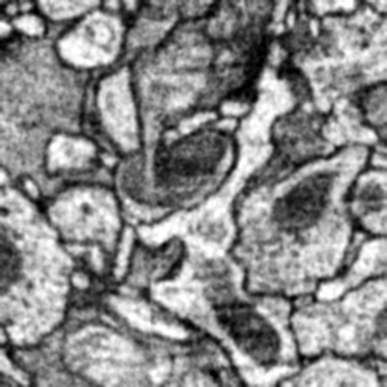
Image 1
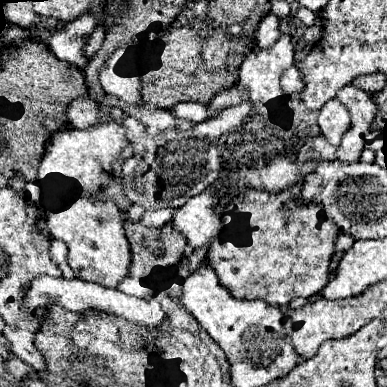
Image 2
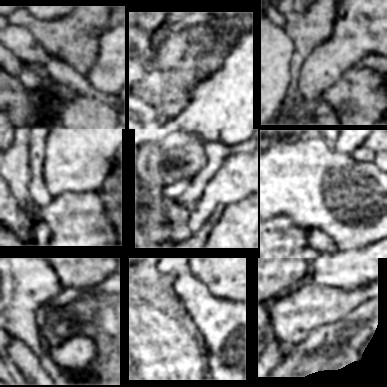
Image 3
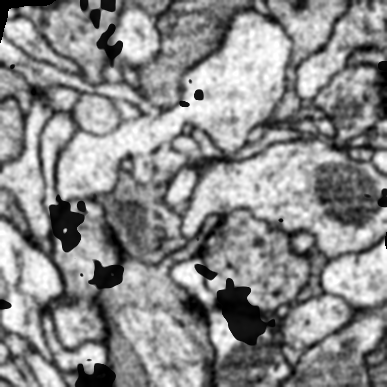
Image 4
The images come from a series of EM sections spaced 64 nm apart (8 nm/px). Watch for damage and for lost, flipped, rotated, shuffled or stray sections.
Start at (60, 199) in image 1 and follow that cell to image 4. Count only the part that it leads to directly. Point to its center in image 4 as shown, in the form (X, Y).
(84, 247)

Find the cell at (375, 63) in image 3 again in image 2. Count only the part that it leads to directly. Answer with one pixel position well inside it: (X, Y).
(372, 83)

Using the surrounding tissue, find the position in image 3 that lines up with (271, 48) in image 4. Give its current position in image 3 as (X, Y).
(274, 44)

